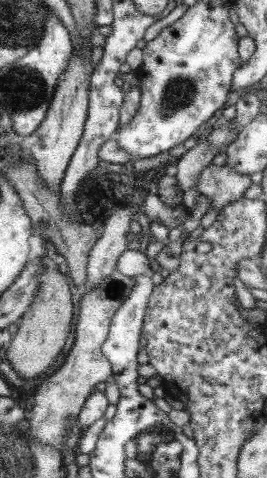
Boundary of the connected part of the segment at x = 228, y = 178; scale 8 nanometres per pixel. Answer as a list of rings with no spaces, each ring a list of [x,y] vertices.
[[[210,162],[197,177],[197,197],[209,199],[209,211],[221,211],[245,195],[251,187],[251,176],[237,172],[227,164],[215,166]]]

